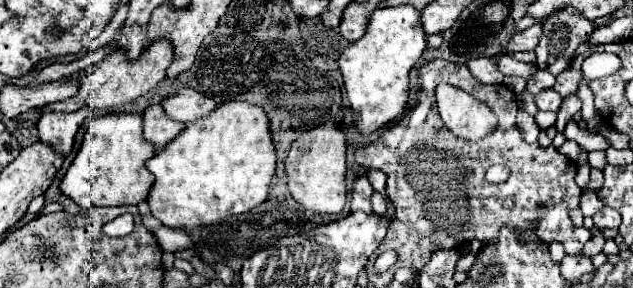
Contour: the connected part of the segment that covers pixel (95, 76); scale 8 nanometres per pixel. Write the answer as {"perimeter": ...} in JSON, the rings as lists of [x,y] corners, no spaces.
{"perimeter":[[[153,43],[151,47],[147,47],[143,51],[143,55],[135,63],[127,63],[127,59],[123,59],[123,55],[119,55],[119,51],[115,51],[115,53],[107,55],[103,61],[99,61],[97,65],[93,65],[93,69],[87,69],[77,75],[79,89],[71,99],[51,103],[51,105],[47,105],[47,109],[41,109],[41,111],[43,113],[45,111],[73,113],[73,111],[79,111],[81,107],[89,107],[91,111],[119,109],[121,105],[149,93],[159,81],[163,81],[169,65],[171,65],[171,47],[167,47],[167,43]]]}

